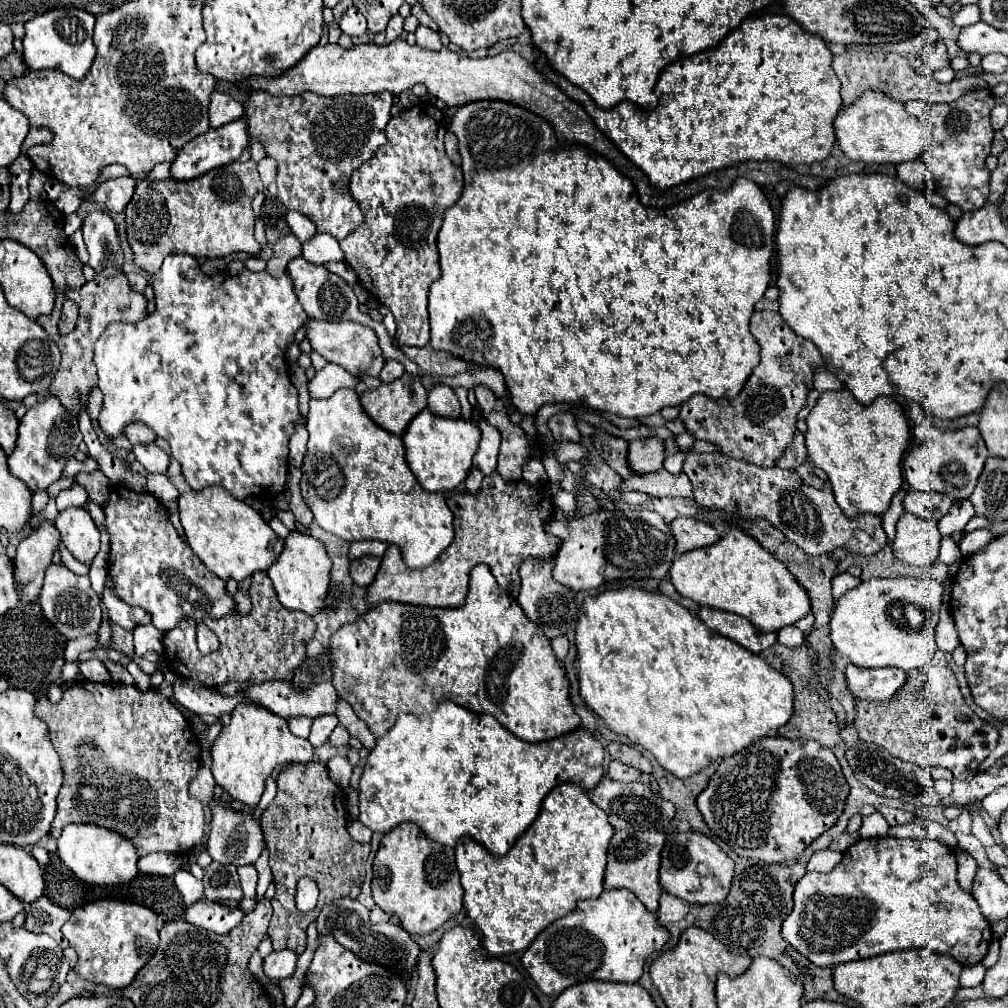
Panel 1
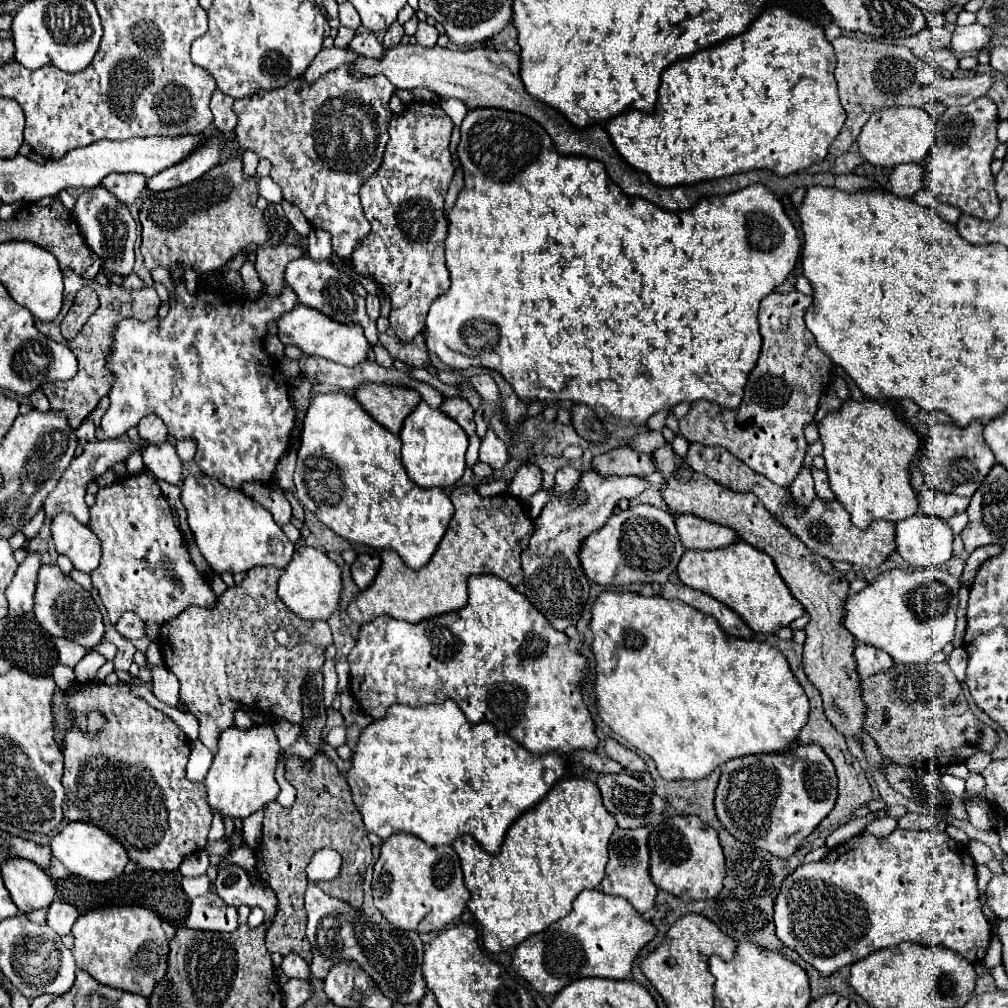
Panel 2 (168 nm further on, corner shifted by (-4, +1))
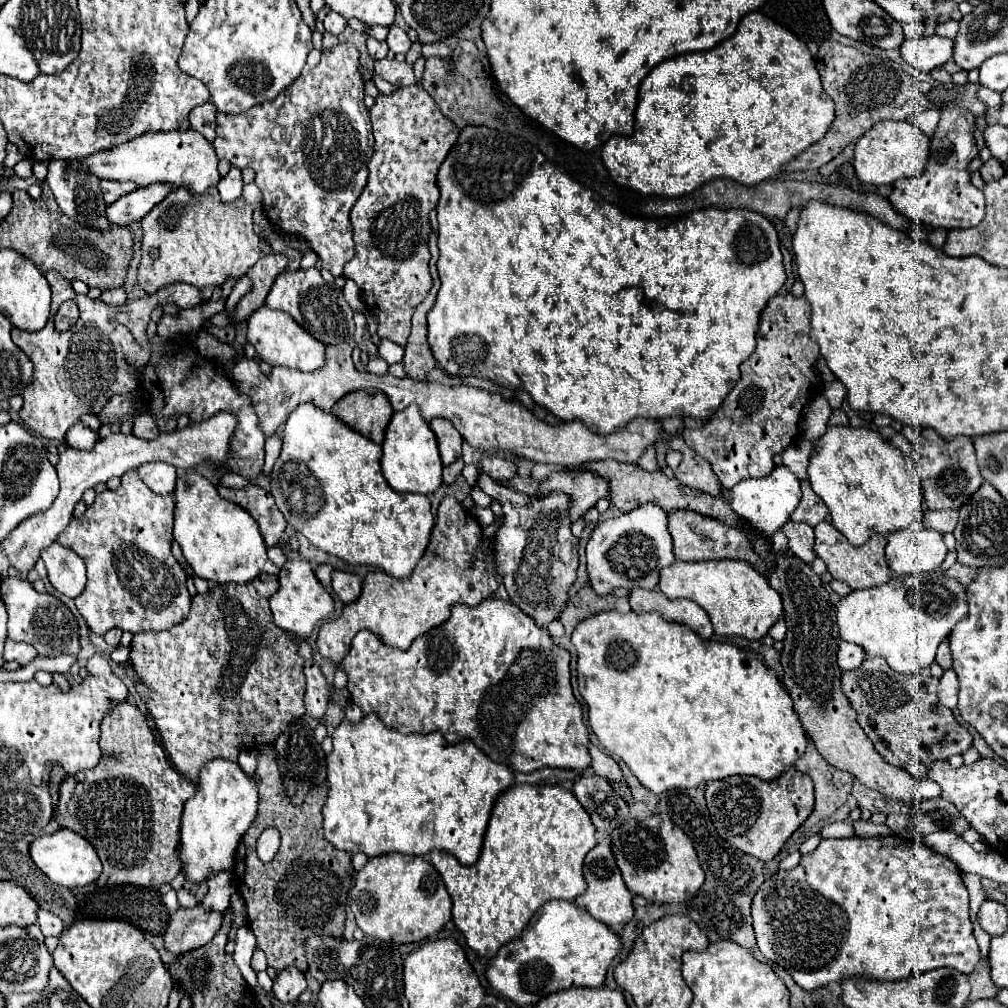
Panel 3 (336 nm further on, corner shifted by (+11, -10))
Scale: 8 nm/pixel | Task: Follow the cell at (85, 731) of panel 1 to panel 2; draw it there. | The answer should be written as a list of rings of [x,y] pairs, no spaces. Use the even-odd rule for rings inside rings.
[[[74,683],[66,693],[64,693],[64,699],[66,699],[66,707],[68,707],[68,721],[72,723],[70,729],[66,729],[64,733],[64,779],[62,779],[62,785],[66,789],[66,799],[64,799],[64,819],[66,821],[84,821],[84,823],[90,823],[90,825],[96,825],[100,827],[102,831],[106,831],[108,835],[112,835],[116,841],[120,841],[128,855],[130,855],[130,861],[136,861],[142,869],[152,869],[152,871],[176,871],[180,867],[180,863],[184,861],[184,857],[188,857],[190,853],[198,853],[204,849],[206,845],[206,839],[208,839],[208,831],[210,831],[210,825],[212,825],[212,811],[206,803],[206,791],[204,787],[196,785],[196,783],[190,783],[186,779],[186,765],[188,765],[188,757],[190,757],[190,741],[186,737],[186,733],[162,711],[150,707],[146,701],[142,699],[136,699],[132,697],[130,689],[126,683],[118,683],[114,687],[108,687],[104,683]],[[90,711],[96,711],[100,715],[104,715],[106,723],[100,731],[96,733],[88,733],[86,729],[80,729],[78,727],[78,717],[86,717]]]

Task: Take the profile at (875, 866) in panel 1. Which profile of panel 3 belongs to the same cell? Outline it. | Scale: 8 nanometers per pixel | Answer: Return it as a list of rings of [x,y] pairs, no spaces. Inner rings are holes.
[[[891,834],[891,836],[873,836],[873,838],[851,836],[851,838],[821,840],[811,854],[801,856],[795,868],[779,870],[777,874],[773,874],[761,884],[751,904],[751,918],[753,918],[757,948],[761,950],[761,954],[767,960],[775,962],[777,966],[785,968],[803,990],[817,990],[821,986],[827,986],[829,982],[841,982],[843,978],[853,978],[853,976],[867,976],[871,980],[903,980],[935,968],[955,968],[963,974],[969,974],[981,960],[979,946],[973,936],[973,926],[969,920],[969,892],[963,884],[961,870],[957,868],[955,862],[927,848],[925,842],[915,840],[913,836]]]

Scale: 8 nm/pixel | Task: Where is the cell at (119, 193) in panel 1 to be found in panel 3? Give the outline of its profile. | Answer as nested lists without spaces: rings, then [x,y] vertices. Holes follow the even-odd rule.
[[[101,180],[101,190],[103,190],[103,196],[105,196],[105,202],[111,204],[115,202],[117,198],[121,198],[123,194],[129,194],[137,188],[137,184],[133,182],[113,182],[113,180]]]

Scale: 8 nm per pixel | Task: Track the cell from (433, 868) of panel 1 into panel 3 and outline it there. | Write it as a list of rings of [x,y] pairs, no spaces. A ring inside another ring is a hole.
[[[385,854],[371,858],[355,874],[351,912],[367,936],[393,944],[411,944],[437,934],[451,920],[451,896],[437,870],[421,856]]]

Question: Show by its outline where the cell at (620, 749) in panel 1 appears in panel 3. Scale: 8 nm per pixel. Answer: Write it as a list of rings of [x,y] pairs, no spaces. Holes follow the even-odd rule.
[[[591,746],[589,752],[591,752],[591,758],[593,758],[591,768],[593,768],[593,772],[595,772],[597,776],[601,776],[601,778],[605,778],[605,780],[611,780],[611,782],[621,782],[621,780],[623,780],[623,772],[621,772],[619,764],[617,764],[611,756],[607,756],[607,754],[605,754],[603,750],[599,750],[597,746]]]

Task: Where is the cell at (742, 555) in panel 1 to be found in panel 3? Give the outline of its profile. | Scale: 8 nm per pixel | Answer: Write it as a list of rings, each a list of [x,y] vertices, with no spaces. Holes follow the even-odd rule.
[[[675,560],[671,566],[661,570],[659,588],[669,600],[687,598],[697,602],[707,612],[715,634],[761,640],[783,614],[781,596],[777,590],[769,586],[763,574],[741,560]]]

